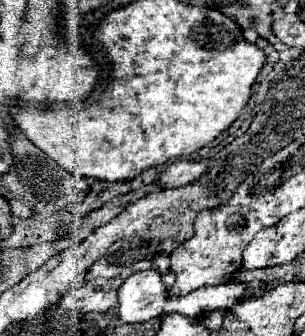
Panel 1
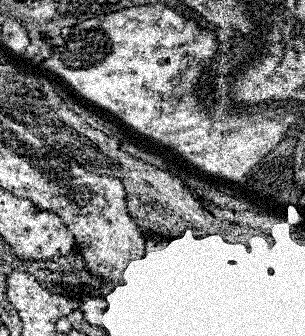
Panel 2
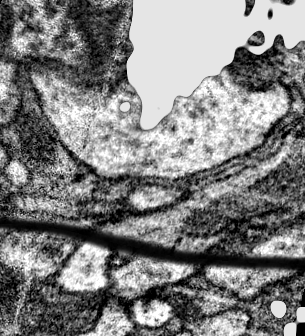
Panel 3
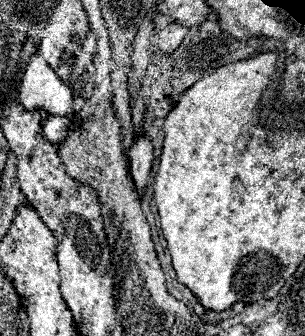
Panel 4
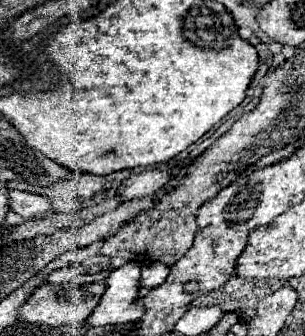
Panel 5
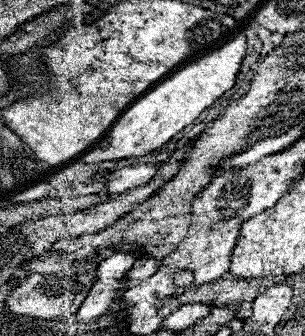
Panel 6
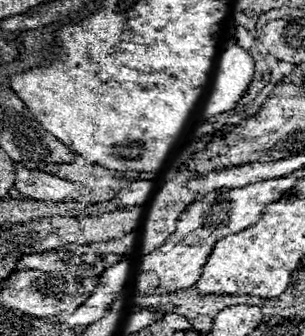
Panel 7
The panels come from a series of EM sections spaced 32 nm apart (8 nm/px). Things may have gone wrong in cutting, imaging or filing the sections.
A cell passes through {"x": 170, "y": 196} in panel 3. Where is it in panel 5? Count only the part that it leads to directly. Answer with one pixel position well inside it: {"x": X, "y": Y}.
{"x": 148, "y": 183}

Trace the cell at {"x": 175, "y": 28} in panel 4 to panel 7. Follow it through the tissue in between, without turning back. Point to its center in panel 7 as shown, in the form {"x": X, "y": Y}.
{"x": 32, "y": 184}

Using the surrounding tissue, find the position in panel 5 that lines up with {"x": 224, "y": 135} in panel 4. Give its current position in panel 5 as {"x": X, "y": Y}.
{"x": 94, "y": 116}

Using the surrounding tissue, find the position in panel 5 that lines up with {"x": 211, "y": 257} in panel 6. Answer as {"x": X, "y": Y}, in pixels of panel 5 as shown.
{"x": 217, "y": 265}

